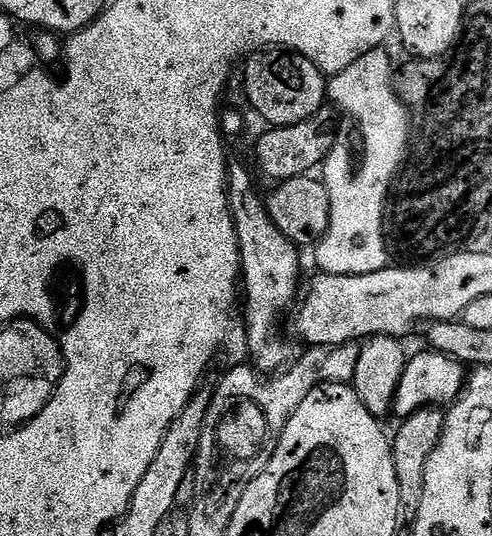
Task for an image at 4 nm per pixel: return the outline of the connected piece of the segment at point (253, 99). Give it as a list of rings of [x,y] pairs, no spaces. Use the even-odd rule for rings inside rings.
[[[263,48],[251,53],[249,57],[245,59],[245,62],[246,71],[242,74],[242,82],[246,85],[246,98],[254,105],[255,112],[258,113],[264,121],[270,122],[266,124],[269,124],[271,127],[300,124],[304,120],[313,118],[319,110],[327,105],[328,78],[327,75],[322,73],[320,67],[316,64],[312,64],[312,60],[300,56],[292,50]]]

